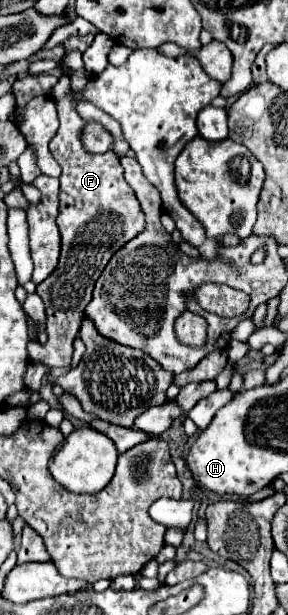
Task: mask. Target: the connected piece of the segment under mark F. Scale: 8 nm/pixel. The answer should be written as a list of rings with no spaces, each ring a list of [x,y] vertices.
[[[60,77],[52,89],[52,97],[58,105],[60,129],[50,141],[50,153],[62,167],[60,177],[60,213],[58,227],[62,235],[62,253],[56,271],[36,287],[36,293],[46,305],[46,345],[38,341],[27,344],[28,355],[36,363],[46,363],[50,369],[68,369],[72,359],[72,341],[78,335],[80,323],[84,319],[84,309],[92,299],[94,283],[104,271],[110,257],[132,237],[140,235],[146,217],[142,213],[140,201],[124,179],[120,159],[116,153],[90,155],[80,145],[80,131],[84,119],[76,113],[76,99],[72,97],[70,79]]]

